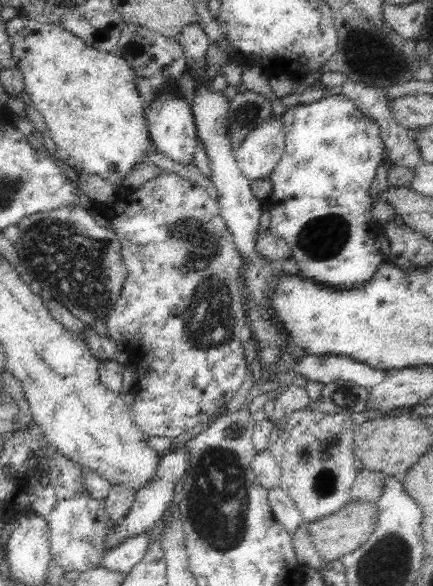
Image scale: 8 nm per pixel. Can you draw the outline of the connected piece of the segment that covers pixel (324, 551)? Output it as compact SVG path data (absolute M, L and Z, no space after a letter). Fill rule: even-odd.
M351 501L342 509L332 513L319 521L308 524L315 551L319 557L328 564L341 560L346 555L353 553L363 545L364 541L371 536L379 519L379 508L376 502Z

